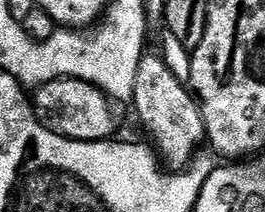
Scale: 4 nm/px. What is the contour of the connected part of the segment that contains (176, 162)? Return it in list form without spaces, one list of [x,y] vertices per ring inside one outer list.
[[[143,54],[140,66],[136,68],[133,107],[139,121],[150,130],[155,143],[153,146],[167,168],[186,169],[186,166],[193,161],[198,146],[207,142],[206,126],[202,120],[202,109],[198,105],[197,98],[187,84],[176,79],[161,54]]]

